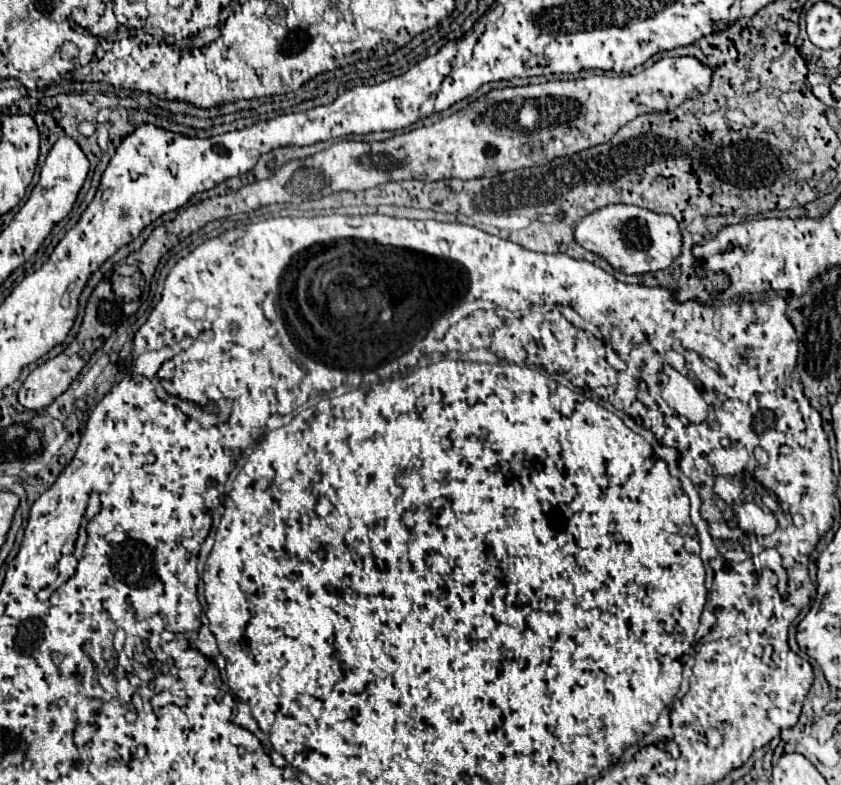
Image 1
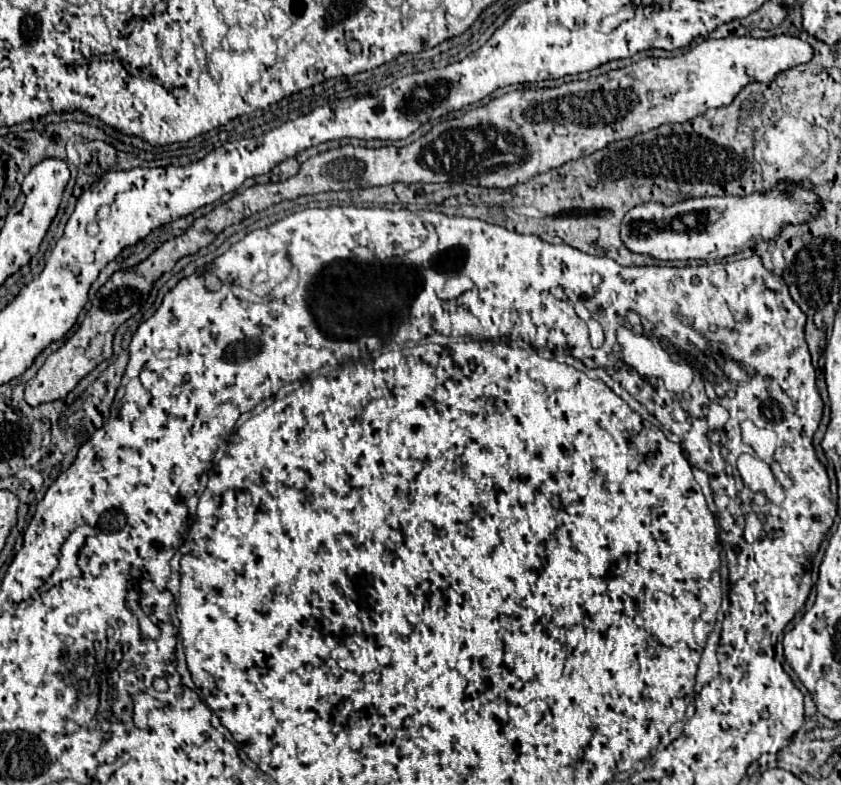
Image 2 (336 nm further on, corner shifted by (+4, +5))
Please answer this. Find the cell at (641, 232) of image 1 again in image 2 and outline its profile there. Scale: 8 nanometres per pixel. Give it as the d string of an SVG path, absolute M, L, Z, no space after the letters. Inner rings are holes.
M787 184L765 194L749 194L741 198L691 198L665 206L659 202L645 202L631 208L621 220L621 240L627 250L645 254L657 260L721 260L743 252L757 242L771 240L779 234L781 224L805 222L819 212L817 196L799 186L789 186L791 196L783 196Z

